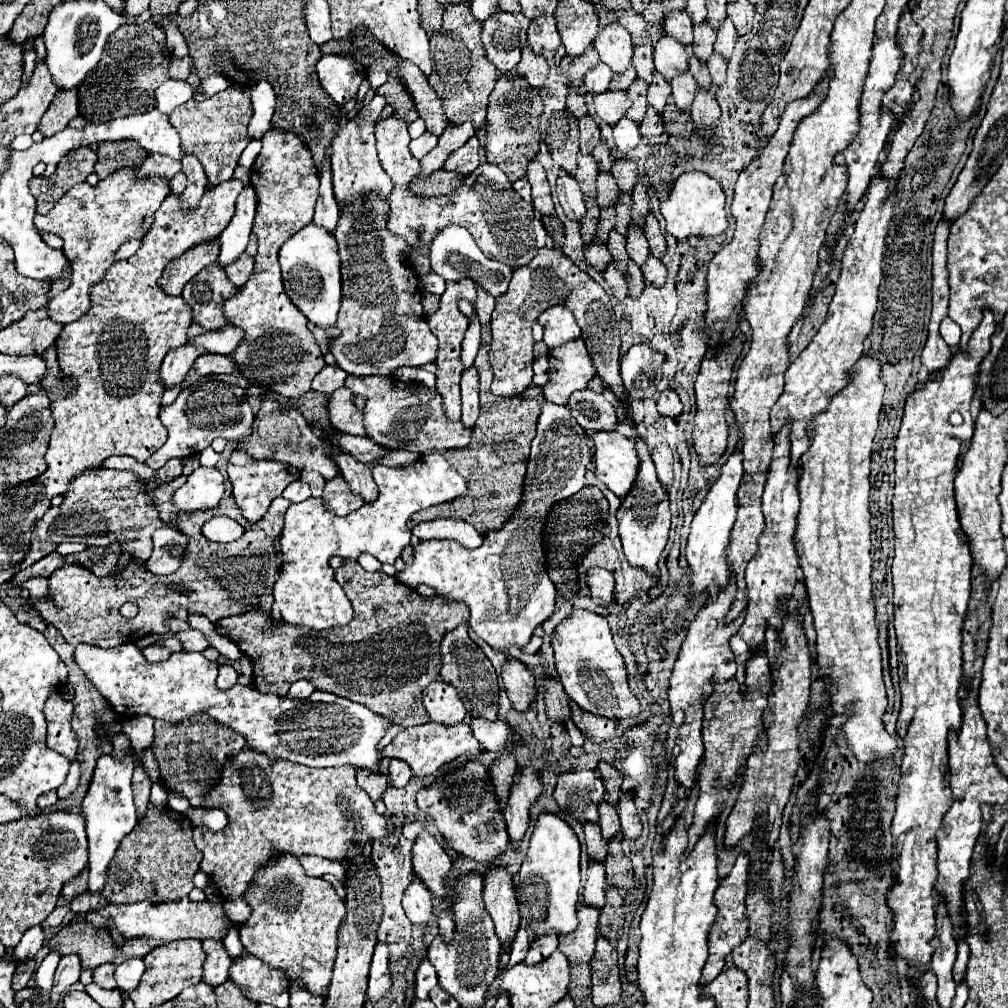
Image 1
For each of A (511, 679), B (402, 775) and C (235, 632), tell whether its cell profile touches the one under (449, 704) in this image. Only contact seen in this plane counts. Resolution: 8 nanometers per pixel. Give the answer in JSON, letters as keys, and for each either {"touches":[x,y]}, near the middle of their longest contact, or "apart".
{"A":"apart","B":"apart","C":{"touches":[422,698]}}

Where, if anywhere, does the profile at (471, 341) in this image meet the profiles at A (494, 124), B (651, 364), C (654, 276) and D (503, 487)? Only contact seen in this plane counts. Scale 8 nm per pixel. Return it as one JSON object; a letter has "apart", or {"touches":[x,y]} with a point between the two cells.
{"A":"apart","B":"apart","C":"apart","D":{"touches":[480,338]}}

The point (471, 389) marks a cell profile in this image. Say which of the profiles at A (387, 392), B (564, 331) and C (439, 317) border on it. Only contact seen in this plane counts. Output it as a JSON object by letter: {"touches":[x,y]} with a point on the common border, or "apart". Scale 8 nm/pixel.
{"A":{"touches":[465,426]},"B":"apart","C":{"touches":[461,395]}}

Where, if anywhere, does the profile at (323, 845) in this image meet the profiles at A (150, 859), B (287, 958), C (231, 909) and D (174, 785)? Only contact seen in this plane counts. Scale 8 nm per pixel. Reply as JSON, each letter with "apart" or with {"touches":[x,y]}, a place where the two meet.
{"A":{"touches":[196,847]},"B":{"touches":[266,864]},"C":{"touches":[232,899]},"D":{"touches":[221,775]}}

